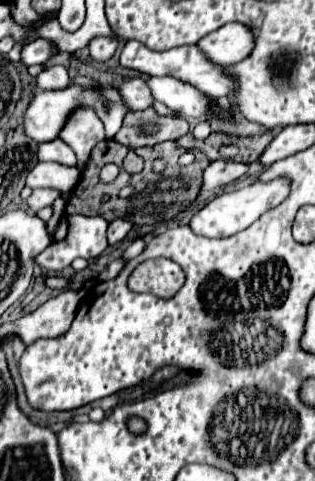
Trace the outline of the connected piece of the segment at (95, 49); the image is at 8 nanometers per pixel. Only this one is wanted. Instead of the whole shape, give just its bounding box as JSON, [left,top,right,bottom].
[90,37,118,63]

